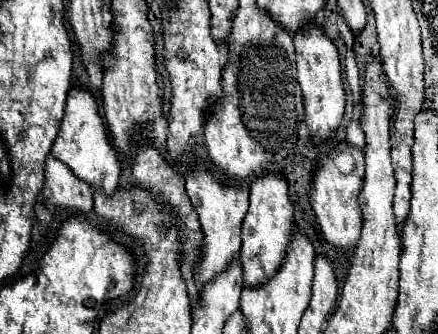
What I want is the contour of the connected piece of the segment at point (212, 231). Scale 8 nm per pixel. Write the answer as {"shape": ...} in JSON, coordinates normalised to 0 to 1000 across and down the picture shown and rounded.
{"shape":[[[445,497],[445,509],[427,527],[422,563],[436,611],[445,617],[445,635],[454,641],[463,695],[459,772],[445,784],[445,850],[459,874],[459,862],[491,826],[514,814],[527,796],[537,760],[550,754],[550,671],[568,623],[568,563],[559,551],[509,557],[473,515],[468,497]]]}

